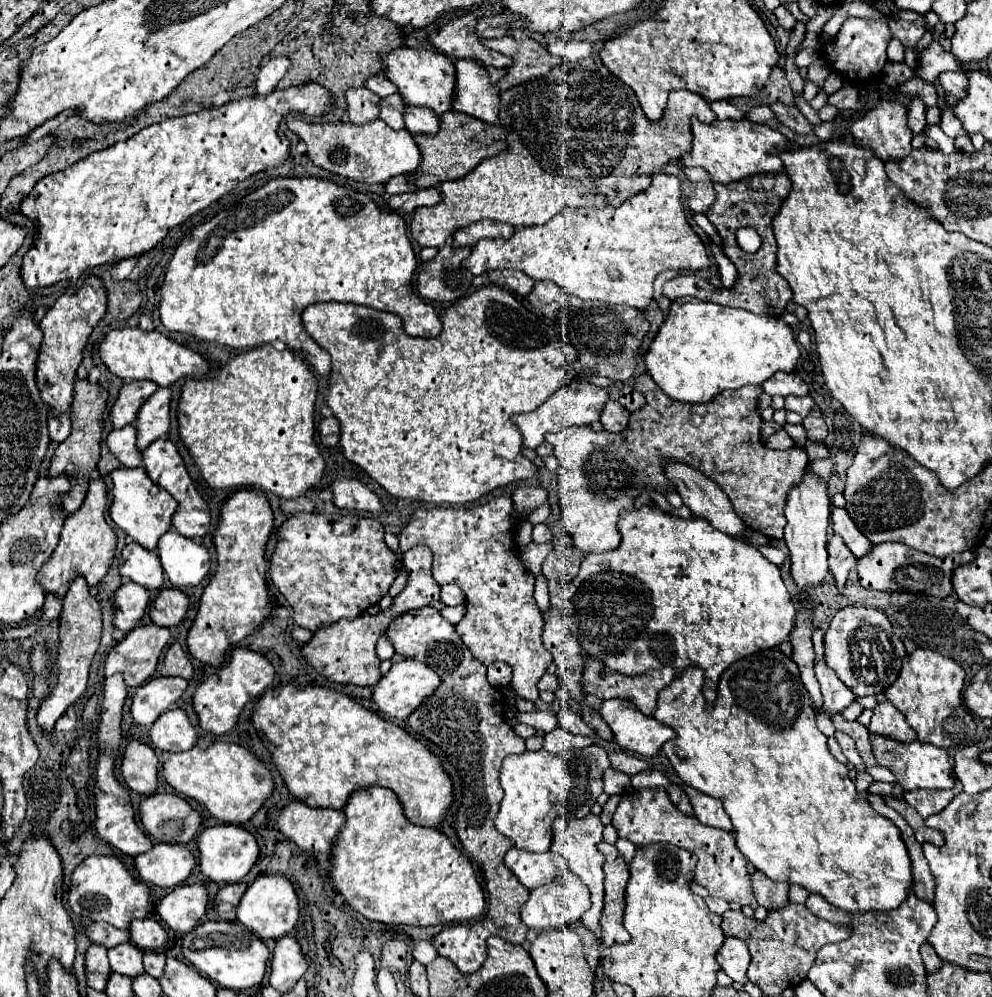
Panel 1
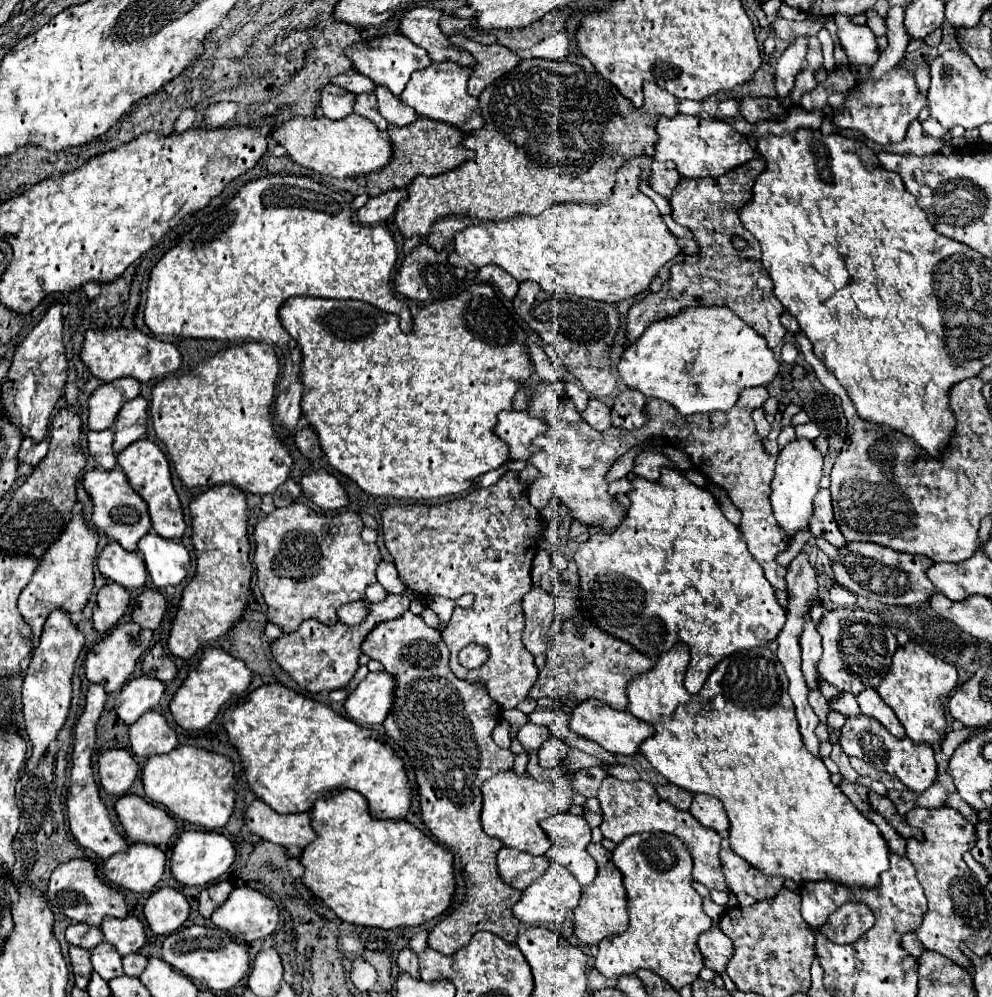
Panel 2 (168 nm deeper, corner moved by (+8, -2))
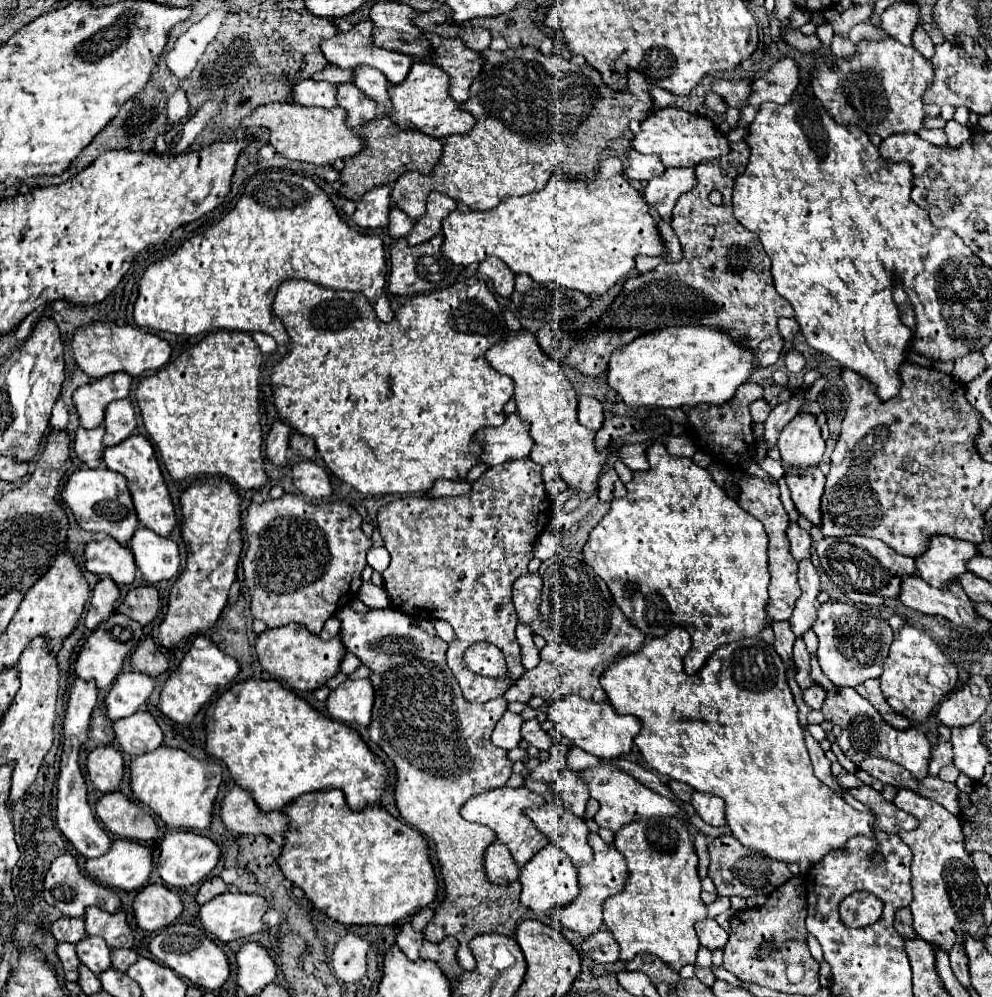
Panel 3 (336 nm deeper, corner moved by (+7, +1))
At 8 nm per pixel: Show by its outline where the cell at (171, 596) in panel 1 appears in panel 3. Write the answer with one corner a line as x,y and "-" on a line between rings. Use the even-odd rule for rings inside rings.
142,585
142,587
134,587
128,591
128,595
118,607
118,613
128,615
140,625
148,625
156,617
158,609
160,609
158,589
150,585

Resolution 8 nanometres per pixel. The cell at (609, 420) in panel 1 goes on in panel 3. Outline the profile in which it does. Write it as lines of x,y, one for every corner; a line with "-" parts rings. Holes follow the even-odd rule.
582,395
578,399
578,421
588,427
588,429
594,429
598,431
602,427
602,421
604,421
604,409
602,409
602,403
594,397
586,397

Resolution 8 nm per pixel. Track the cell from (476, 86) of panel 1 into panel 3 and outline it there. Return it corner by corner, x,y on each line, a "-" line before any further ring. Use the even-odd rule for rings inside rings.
414,61
408,77
392,85
388,83
388,95
392,101
392,109
384,111
400,129
416,129
432,137
446,137
454,133
468,133
468,129
476,123
474,117
460,109
460,103
454,103
448,97
448,75
440,73
440,69
432,69
432,65
418,65
420,61

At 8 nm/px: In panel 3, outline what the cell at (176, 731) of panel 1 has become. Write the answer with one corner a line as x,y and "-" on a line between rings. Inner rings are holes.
136,711
126,719
114,721
118,745
128,755
144,755
162,745
162,729
148,711

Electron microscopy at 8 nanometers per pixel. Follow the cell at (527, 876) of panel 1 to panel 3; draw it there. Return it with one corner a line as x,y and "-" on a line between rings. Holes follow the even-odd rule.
494,841
484,851
484,873
490,883
506,885
520,877
520,867
514,865
508,847
500,841

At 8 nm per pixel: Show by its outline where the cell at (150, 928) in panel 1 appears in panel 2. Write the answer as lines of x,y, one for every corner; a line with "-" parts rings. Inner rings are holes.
137,916
107,918
101,924
105,940
117,948
119,954
133,954
145,944
145,928

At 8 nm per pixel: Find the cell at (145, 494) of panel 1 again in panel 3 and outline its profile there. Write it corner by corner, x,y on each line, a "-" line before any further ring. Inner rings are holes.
84,467
84,469
74,471
68,477
60,497
62,497
64,505
72,511
76,523
82,529
86,529
86,531
102,531
102,533
110,535
112,539
116,539
122,547
128,545
132,533
138,527
136,511
134,511
132,497
128,493
126,481
124,481
122,475
112,473
110,469
104,469
104,467
88,469
88,467

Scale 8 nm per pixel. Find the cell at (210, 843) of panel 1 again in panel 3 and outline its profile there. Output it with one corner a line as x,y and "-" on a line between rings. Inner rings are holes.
168,831
160,841
160,857
156,871
168,887
188,887
202,883
206,875
216,867
220,859
220,849
214,841
204,835
196,835
192,831

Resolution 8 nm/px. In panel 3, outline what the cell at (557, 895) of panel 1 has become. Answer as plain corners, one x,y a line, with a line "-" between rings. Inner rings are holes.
548,843
544,849
540,849
522,869
520,869
520,883
522,883
522,895
520,901
524,907
532,909
534,913
554,913
556,907
568,905
574,901
580,893
578,889
578,877
576,867
570,861
570,857
558,847

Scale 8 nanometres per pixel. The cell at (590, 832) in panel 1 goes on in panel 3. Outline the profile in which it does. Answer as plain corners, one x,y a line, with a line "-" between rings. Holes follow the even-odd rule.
552,801
542,807
524,809
524,813
534,821
534,825
548,835
552,843
556,843
566,855
574,861
590,861
592,849
588,845
588,827
582,817
564,809
564,805

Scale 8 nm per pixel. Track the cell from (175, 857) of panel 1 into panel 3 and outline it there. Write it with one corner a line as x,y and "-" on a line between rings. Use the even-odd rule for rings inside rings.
114,839
108,853
86,861
86,871
100,885
140,891
152,873
152,851
136,841

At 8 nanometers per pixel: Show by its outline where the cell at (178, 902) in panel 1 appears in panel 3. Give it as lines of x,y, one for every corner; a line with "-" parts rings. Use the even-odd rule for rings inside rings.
150,883
134,897
132,911
140,929
158,931
176,921
182,913
182,901
166,885

